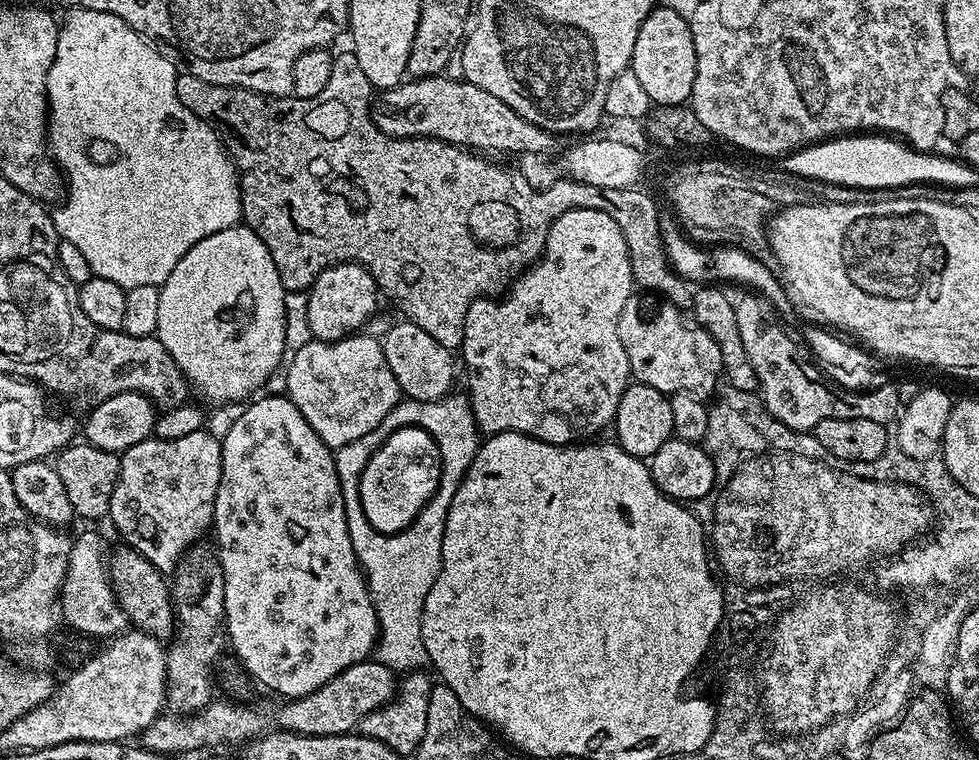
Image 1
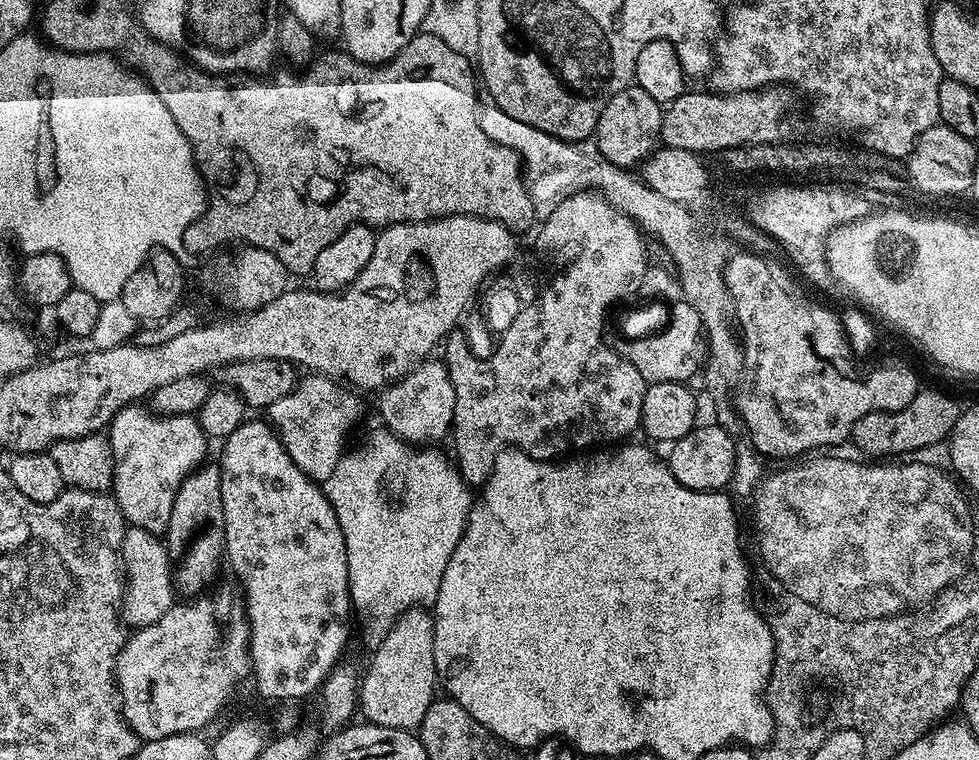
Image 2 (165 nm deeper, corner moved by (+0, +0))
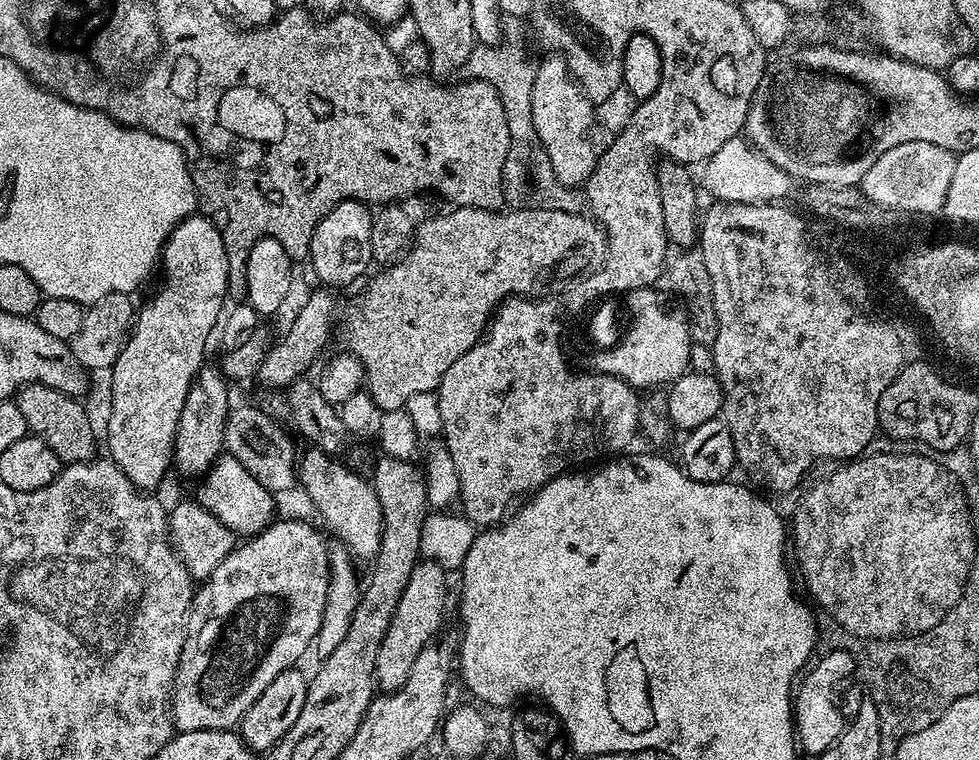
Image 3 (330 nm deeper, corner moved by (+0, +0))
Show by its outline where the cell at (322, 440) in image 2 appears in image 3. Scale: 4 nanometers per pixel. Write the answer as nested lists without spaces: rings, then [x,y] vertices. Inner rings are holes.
[[[244,404],[241,408],[233,407],[228,413],[224,446],[227,455],[238,458],[246,470],[250,470],[266,486],[266,490],[279,494],[294,484],[294,473],[298,463],[298,448],[292,445],[288,437],[289,429],[279,424],[272,416],[267,416],[260,408],[251,408]]]

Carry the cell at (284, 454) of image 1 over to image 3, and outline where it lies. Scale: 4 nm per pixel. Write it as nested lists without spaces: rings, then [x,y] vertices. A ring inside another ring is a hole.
[[[227,454],[220,455],[199,484],[198,502],[237,537],[251,538],[273,523],[272,511],[276,508],[275,502],[272,501],[275,500],[273,493],[268,492],[266,486],[258,482],[256,475],[246,470],[246,466],[242,466],[238,458]]]

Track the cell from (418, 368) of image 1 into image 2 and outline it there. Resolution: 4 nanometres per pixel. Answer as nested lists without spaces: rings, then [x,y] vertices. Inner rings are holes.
[[[443,359],[419,361],[402,379],[387,385],[379,396],[383,427],[409,445],[432,444],[449,435],[454,418],[454,386]]]

